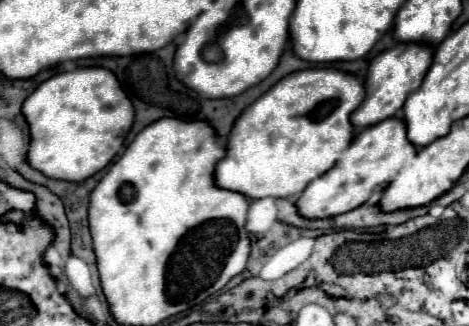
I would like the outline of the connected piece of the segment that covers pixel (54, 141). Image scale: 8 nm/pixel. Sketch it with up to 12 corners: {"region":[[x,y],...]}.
{"region":[[115,74],[45,80],[21,112],[27,164],[83,182],[133,124]]}

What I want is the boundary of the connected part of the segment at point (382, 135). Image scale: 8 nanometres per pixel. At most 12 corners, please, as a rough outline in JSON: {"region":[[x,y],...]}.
{"region":[[403,122],[355,130],[351,148],[295,200],[331,218],[381,192],[413,162]]}

